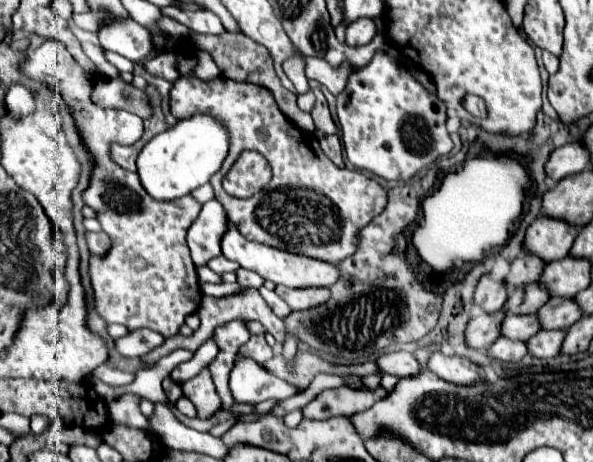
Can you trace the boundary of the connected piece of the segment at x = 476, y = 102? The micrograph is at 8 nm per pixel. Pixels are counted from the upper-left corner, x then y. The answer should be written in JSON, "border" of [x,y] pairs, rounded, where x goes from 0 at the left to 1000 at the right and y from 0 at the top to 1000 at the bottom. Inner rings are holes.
{"border":[[[786,203],[782,212],[782,232],[801,253],[818,255],[821,251],[818,221],[806,208]]]}

